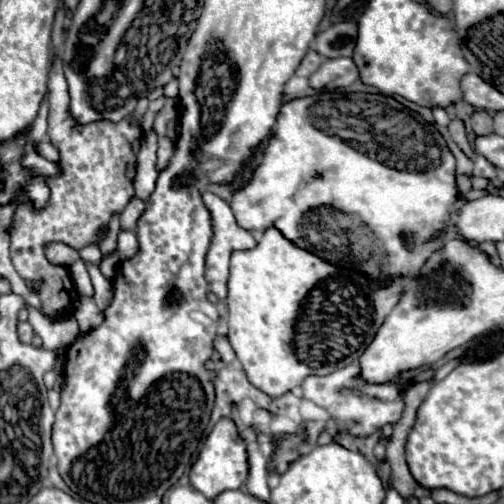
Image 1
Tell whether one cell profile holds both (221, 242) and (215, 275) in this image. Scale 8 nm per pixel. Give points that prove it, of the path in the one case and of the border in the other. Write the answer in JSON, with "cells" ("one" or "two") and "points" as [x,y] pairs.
{"cells":"one","points":[[224,259],[220,276]]}

